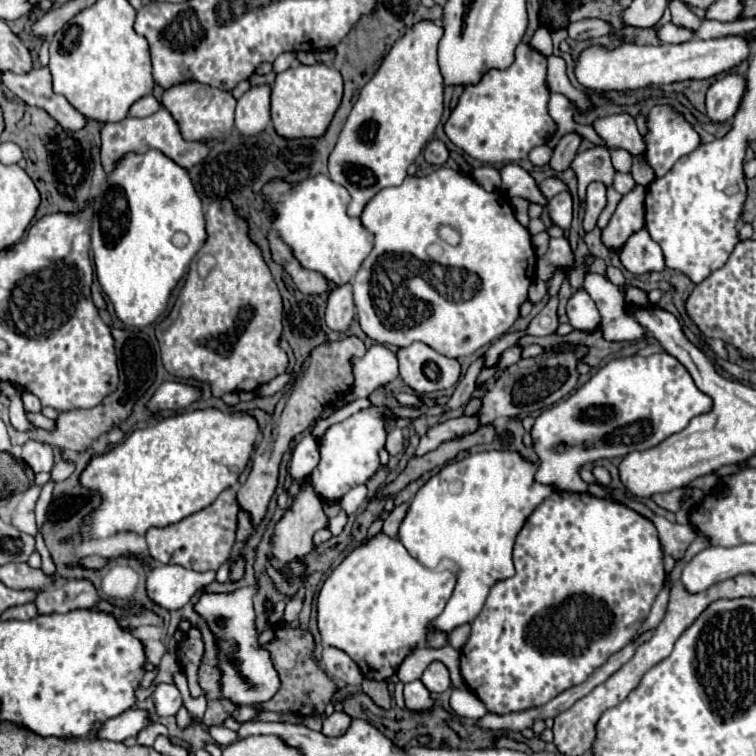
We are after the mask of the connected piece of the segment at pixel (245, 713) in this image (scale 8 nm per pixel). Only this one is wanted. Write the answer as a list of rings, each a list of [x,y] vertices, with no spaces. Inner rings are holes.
[[[239,706],[239,708],[231,714],[231,718],[237,720],[239,724],[243,724],[243,722],[249,722],[249,720],[259,718],[259,714],[261,714],[261,708],[257,708],[257,706]]]

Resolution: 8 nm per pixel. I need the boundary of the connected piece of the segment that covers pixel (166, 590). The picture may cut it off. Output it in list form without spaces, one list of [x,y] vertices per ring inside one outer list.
[[[157,566],[147,576],[147,596],[165,610],[183,608],[199,588],[209,586],[215,572],[193,572],[181,566]]]

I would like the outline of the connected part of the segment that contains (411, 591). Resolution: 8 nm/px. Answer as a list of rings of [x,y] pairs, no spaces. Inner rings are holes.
[[[383,532],[367,544],[355,548],[323,582],[317,598],[317,622],[323,644],[331,644],[349,654],[361,668],[365,678],[387,680],[399,668],[399,664],[411,654],[415,644],[427,642],[427,646],[441,648],[447,644],[447,634],[431,634],[427,622],[437,618],[455,586],[455,574],[449,570],[429,570],[409,556],[405,546],[397,538],[387,538]]]

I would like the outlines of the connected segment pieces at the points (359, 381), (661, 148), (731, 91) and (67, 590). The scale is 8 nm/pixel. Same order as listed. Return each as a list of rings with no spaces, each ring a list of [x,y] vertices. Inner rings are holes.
[[[375,344],[361,358],[351,358],[357,398],[367,398],[375,388],[395,380],[399,376],[397,356],[381,344]]]
[[[659,104],[659,106],[653,106],[649,110],[649,116],[647,116],[647,132],[643,134],[643,142],[645,142],[645,160],[647,164],[653,168],[655,176],[661,178],[665,176],[671,166],[681,158],[681,156],[687,156],[691,154],[699,144],[701,144],[701,138],[699,134],[695,132],[695,128],[685,120],[685,116],[681,112],[677,112],[671,104]]]
[[[727,74],[711,84],[707,92],[707,116],[715,122],[731,120],[745,96],[747,80],[741,74]]]
[[[69,580],[69,582],[57,582],[51,590],[43,590],[35,606],[39,614],[65,614],[69,610],[81,610],[81,608],[93,608],[93,604],[99,600],[97,590],[87,580]]]

